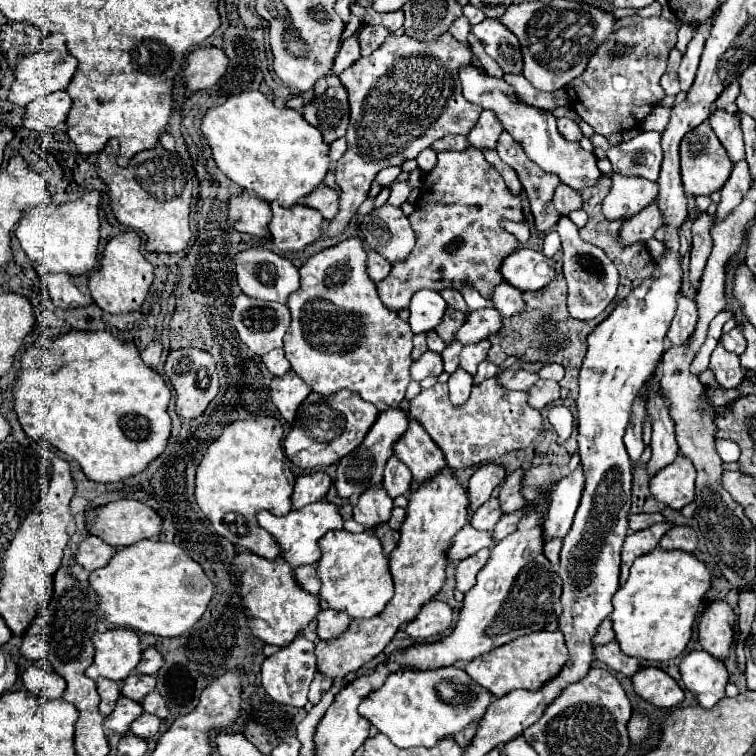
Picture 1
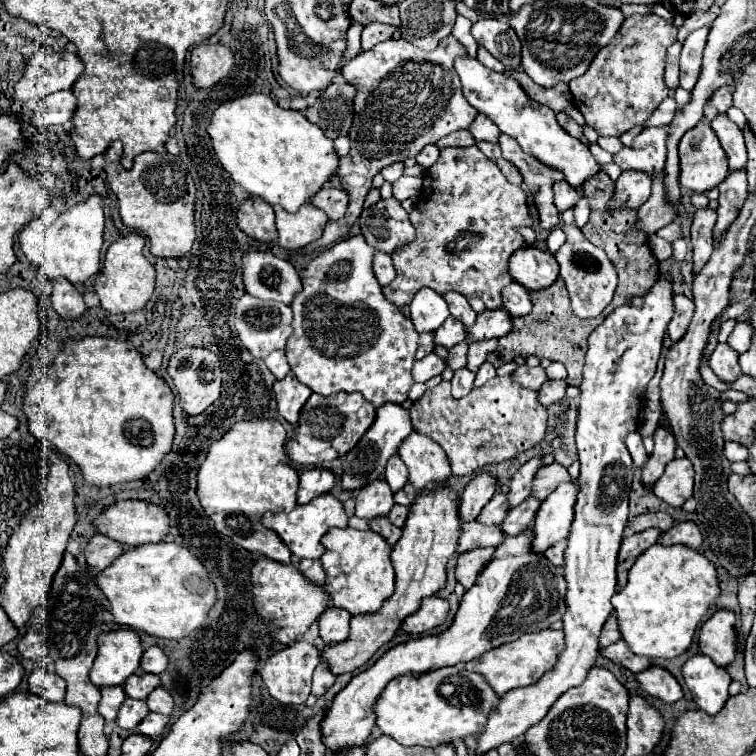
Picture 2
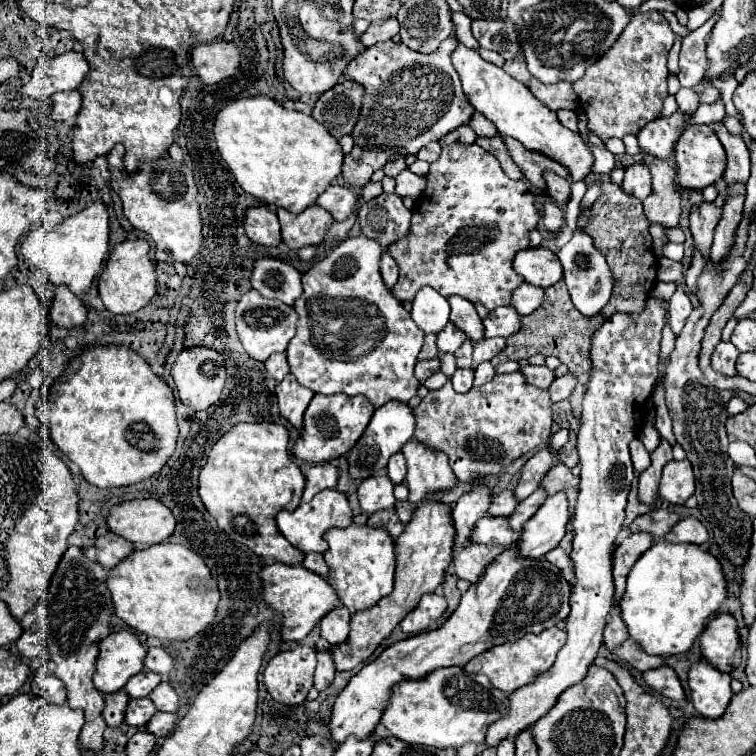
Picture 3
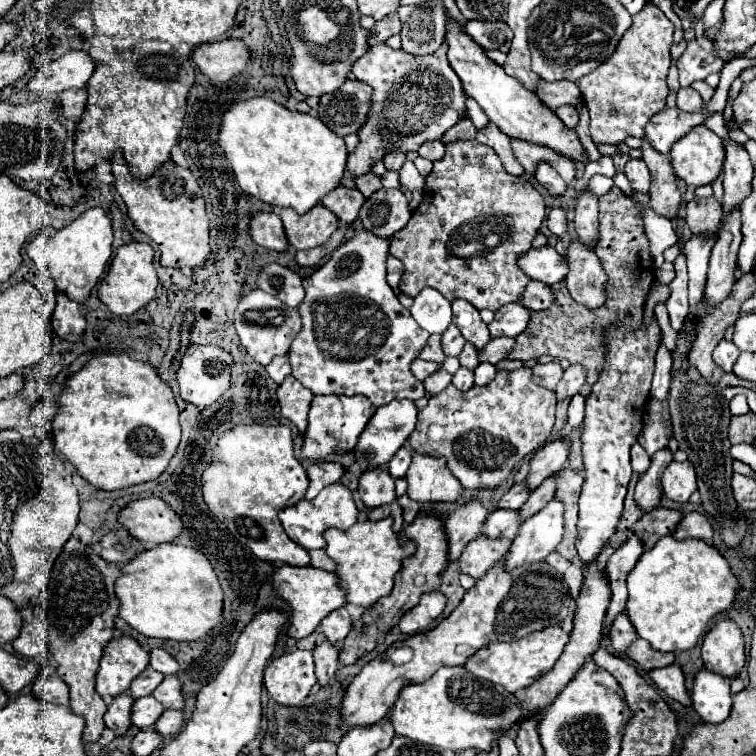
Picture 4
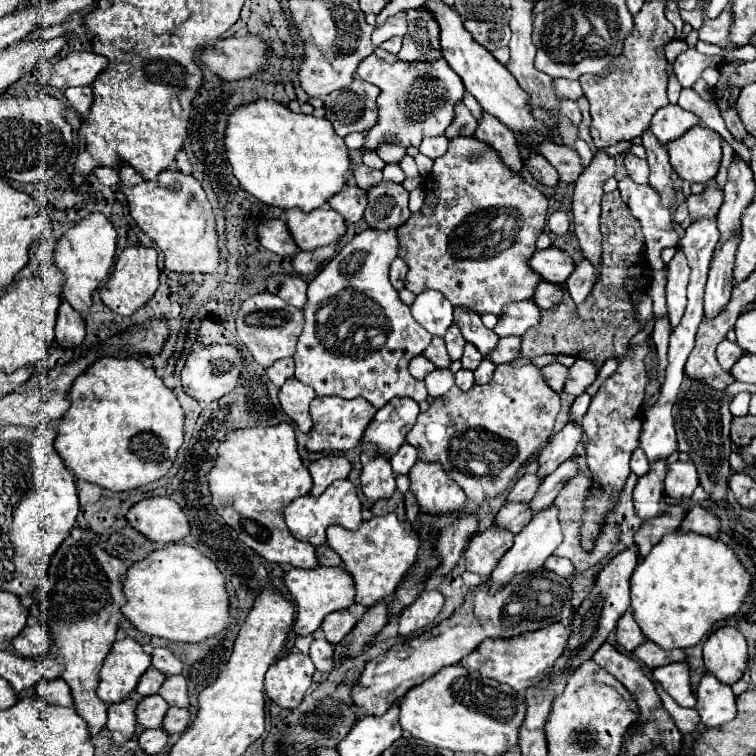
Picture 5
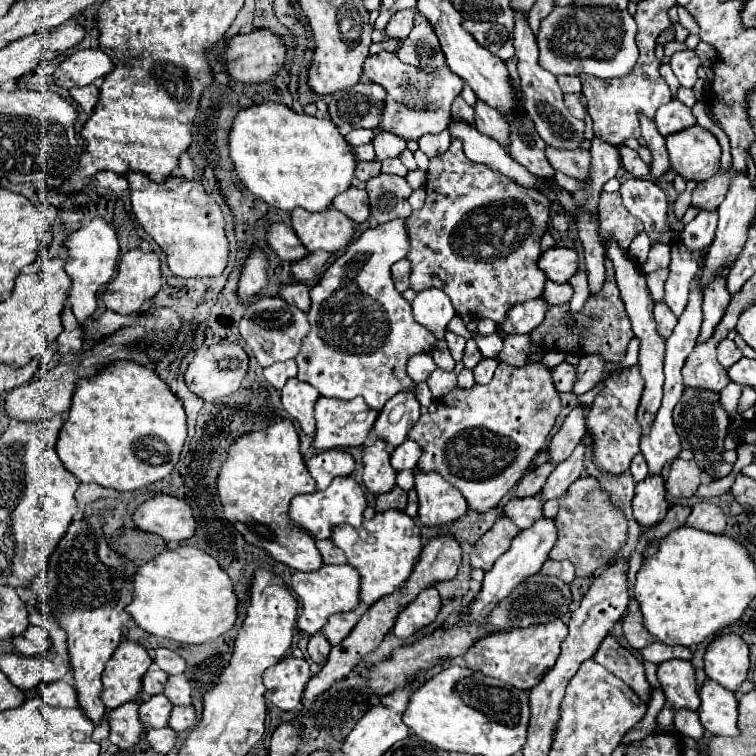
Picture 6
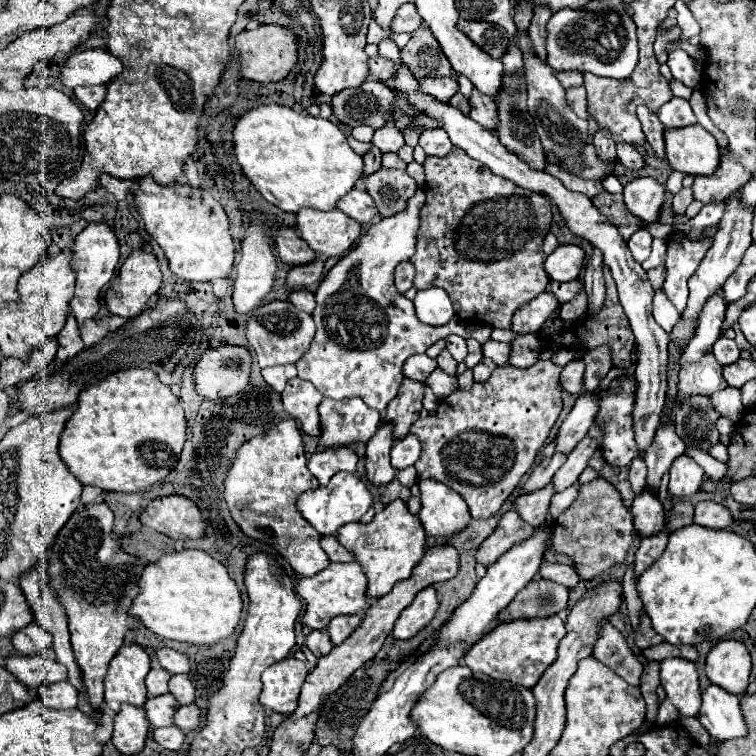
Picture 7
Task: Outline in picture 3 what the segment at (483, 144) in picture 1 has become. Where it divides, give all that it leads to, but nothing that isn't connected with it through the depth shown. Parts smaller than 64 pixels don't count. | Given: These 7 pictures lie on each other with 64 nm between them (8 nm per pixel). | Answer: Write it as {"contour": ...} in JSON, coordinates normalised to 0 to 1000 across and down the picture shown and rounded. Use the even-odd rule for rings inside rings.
{"contour":[[[628,147],[624,159],[620,161],[622,169],[630,175],[630,180],[640,180],[640,183],[651,183],[659,177],[656,169],[646,169],[646,159],[635,151],[635,148]]]}

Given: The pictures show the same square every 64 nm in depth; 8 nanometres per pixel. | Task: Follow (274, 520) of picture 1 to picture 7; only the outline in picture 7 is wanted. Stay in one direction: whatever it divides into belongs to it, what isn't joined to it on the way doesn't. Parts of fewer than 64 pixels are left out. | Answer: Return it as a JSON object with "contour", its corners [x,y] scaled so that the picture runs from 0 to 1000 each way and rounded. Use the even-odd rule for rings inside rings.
{"contour":[[[450,624],[450,627],[439,630],[434,643],[397,653],[392,667],[394,667],[394,677],[397,677],[397,683],[402,683],[402,688],[407,688],[426,709],[439,709],[439,706],[444,706],[444,698],[450,698],[460,690],[474,690],[484,680],[484,675],[492,669],[492,653],[487,651],[484,640],[471,627]]]}

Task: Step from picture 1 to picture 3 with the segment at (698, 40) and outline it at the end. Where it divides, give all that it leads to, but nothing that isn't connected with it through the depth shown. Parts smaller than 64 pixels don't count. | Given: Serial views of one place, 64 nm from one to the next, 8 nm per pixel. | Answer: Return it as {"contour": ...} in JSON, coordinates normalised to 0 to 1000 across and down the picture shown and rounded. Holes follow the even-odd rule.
{"contour":[[[950,16],[934,29],[934,34],[926,34],[923,40],[913,42],[902,53],[897,106],[905,116],[918,116],[923,108],[929,108],[929,103],[937,93],[937,79],[934,79],[931,63],[934,63],[934,48],[939,45],[947,26],[950,26]]]}

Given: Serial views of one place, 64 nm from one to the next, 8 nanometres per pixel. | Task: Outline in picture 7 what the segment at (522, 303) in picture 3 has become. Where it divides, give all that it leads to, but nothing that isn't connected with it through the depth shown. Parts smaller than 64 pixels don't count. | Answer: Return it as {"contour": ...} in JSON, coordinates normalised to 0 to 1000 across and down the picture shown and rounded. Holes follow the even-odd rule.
{"contour":[[[728,373],[725,378],[725,386],[733,386],[735,397],[741,397],[741,402],[749,402],[754,399],[765,386],[770,384],[770,376],[767,373]]]}

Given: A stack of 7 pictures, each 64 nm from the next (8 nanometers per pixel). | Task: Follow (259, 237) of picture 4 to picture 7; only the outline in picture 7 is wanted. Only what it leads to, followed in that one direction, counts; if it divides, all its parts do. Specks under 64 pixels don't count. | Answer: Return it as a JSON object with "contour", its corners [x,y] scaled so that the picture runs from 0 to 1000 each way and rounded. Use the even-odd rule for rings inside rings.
{"contour":[[[370,302],[362,315],[362,328],[365,328],[370,344],[384,352],[405,349],[418,341],[418,333],[413,333],[407,328],[407,323],[392,310],[389,302]]]}

